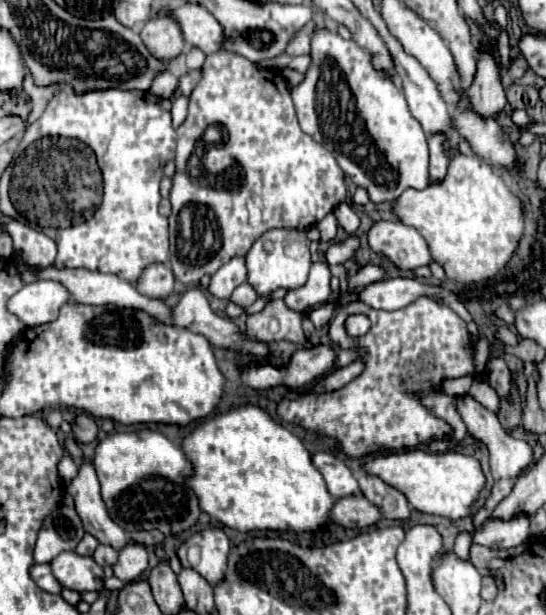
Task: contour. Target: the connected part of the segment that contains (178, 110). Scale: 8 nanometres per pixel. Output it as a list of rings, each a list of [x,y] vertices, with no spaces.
[[[178,96],[172,104],[172,124],[174,124],[174,128],[178,128],[184,122],[186,112],[188,112],[188,96]]]

